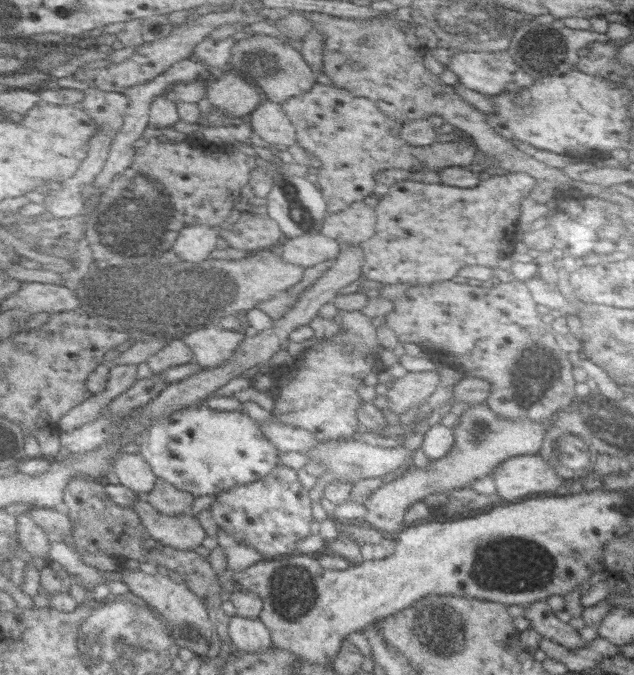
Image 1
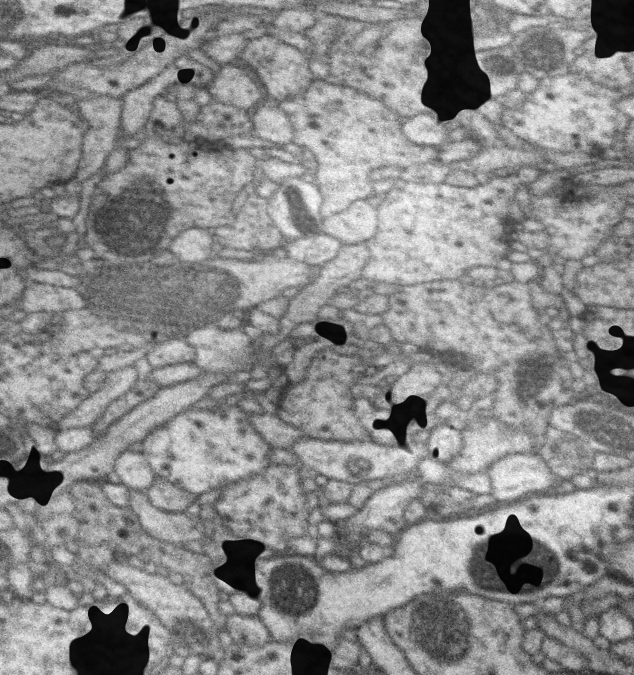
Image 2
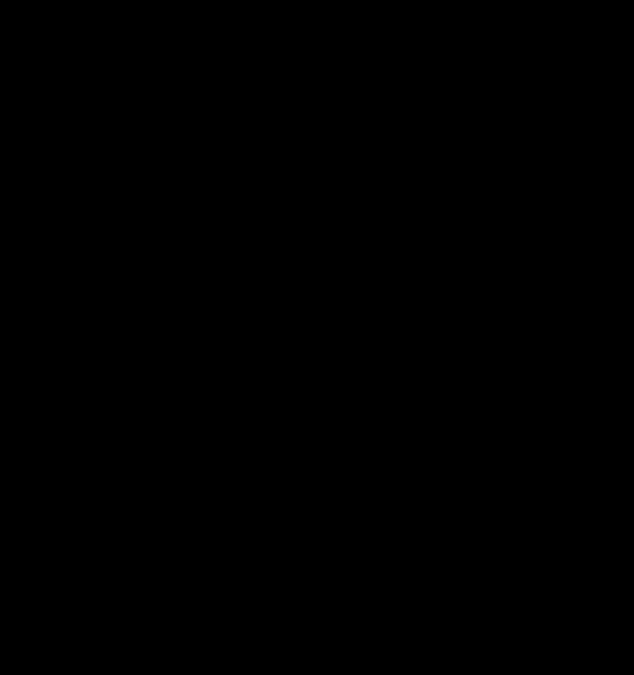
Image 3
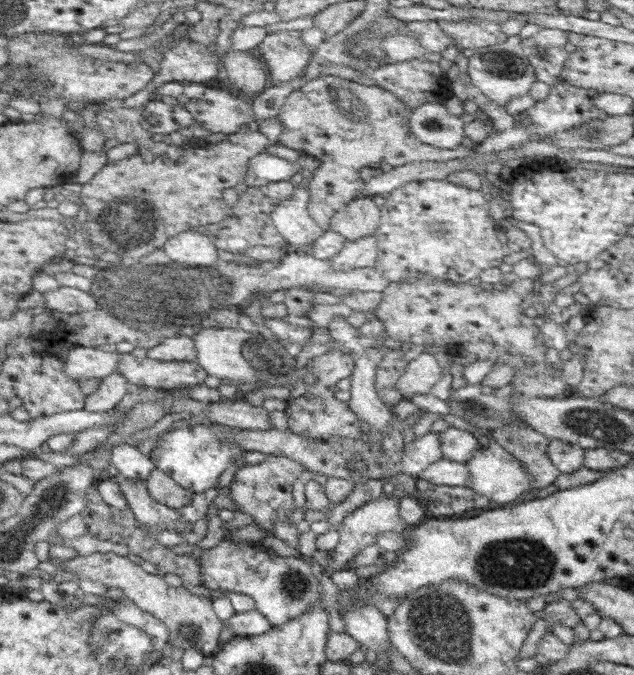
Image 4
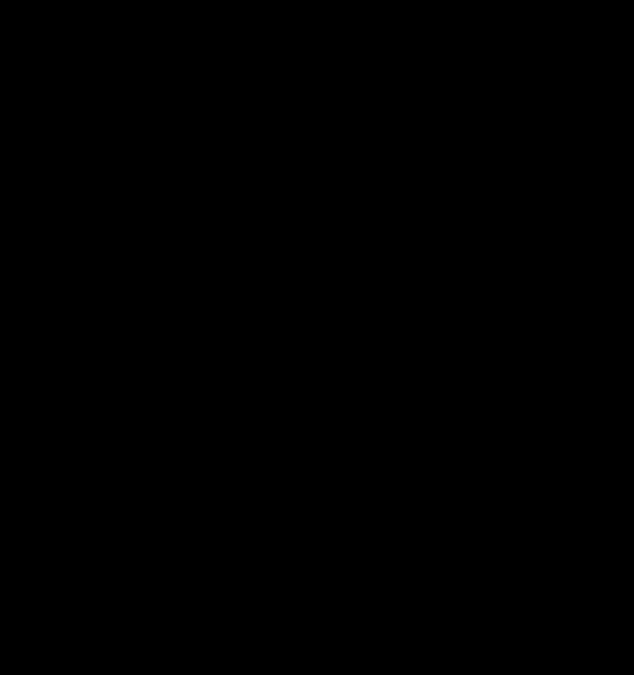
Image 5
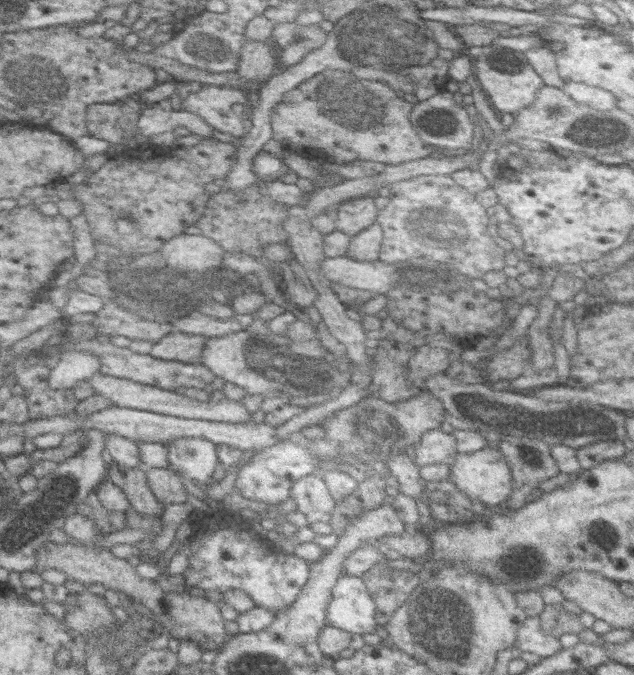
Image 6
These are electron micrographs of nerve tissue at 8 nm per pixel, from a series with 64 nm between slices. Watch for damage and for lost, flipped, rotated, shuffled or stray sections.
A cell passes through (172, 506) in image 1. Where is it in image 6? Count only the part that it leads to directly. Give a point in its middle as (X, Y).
(168, 487)

